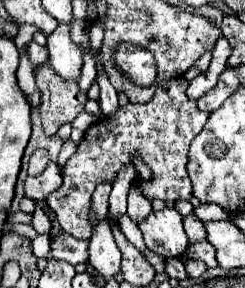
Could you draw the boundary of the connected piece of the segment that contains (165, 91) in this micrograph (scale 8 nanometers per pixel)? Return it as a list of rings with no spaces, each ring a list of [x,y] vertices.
[[[184,77],[158,83],[150,103],[128,103],[126,107],[120,107],[112,117],[104,117],[86,131],[76,153],[66,161],[62,187],[48,199],[50,209],[56,213],[56,219],[66,233],[78,239],[88,239],[88,207],[92,203],[92,191],[100,183],[116,179],[120,167],[130,163],[130,155],[136,151],[146,155],[146,165],[154,175],[150,183],[134,179],[140,183],[144,195],[150,201],[178,201],[192,197],[192,183],[186,173],[188,147],[208,121],[208,113],[196,107],[196,101],[186,95],[186,87],[188,81]]]

